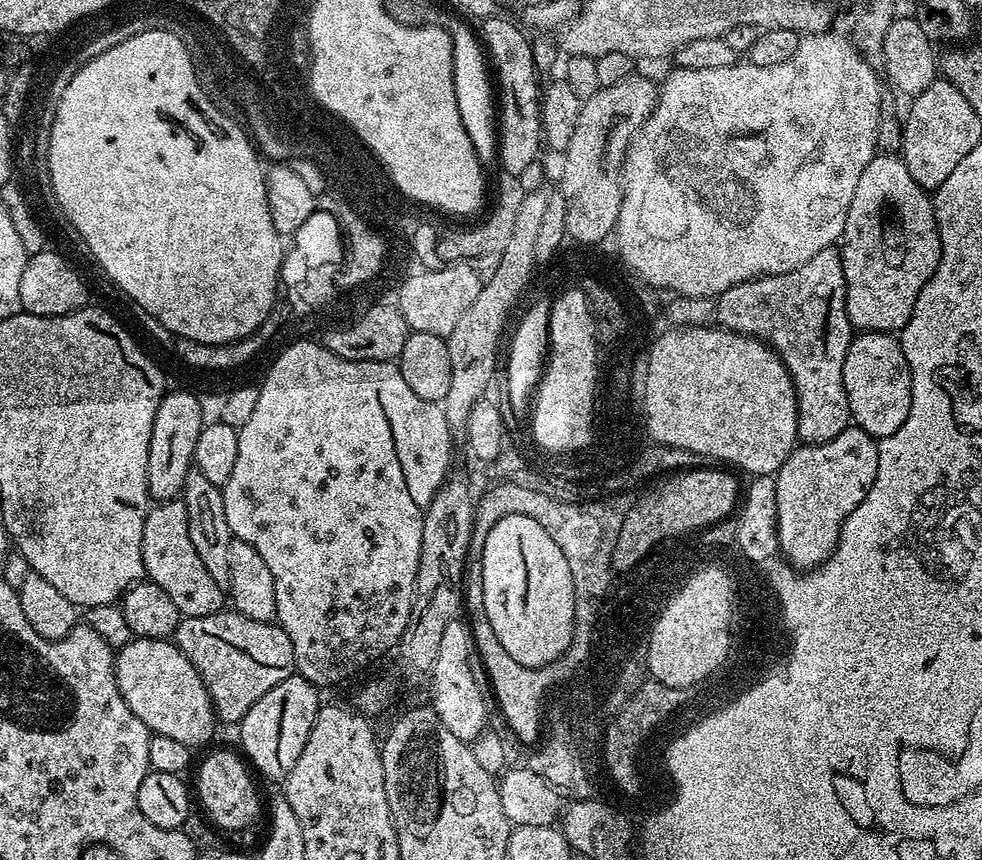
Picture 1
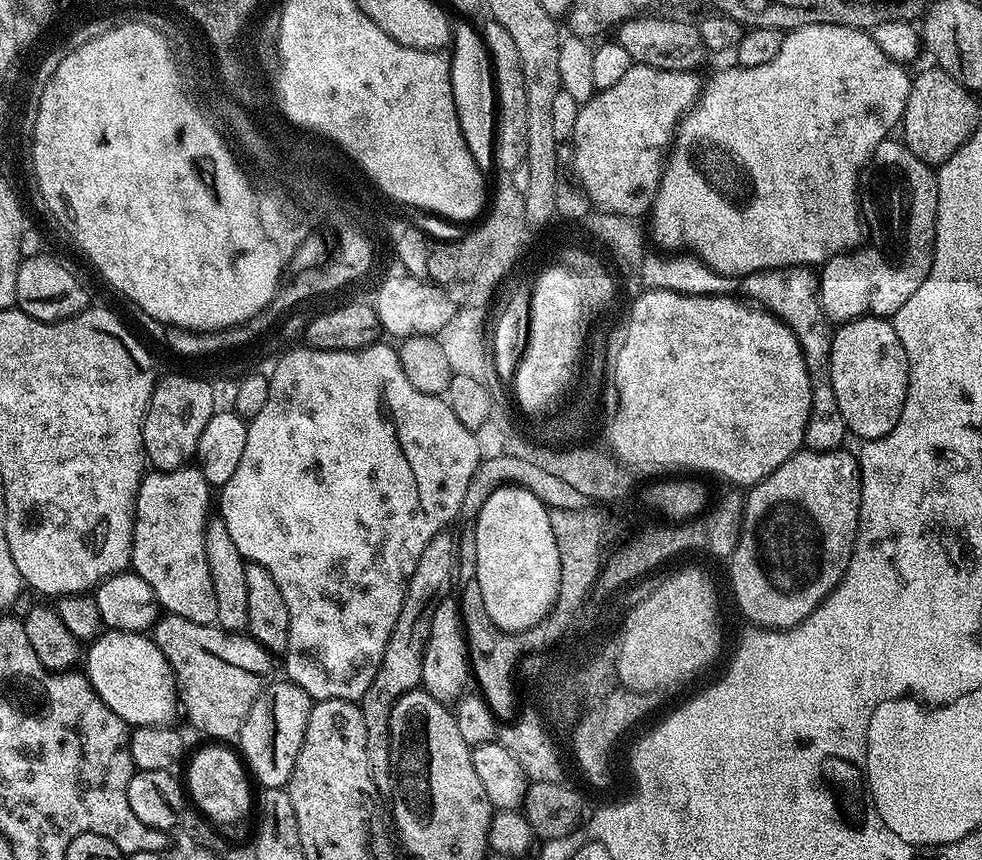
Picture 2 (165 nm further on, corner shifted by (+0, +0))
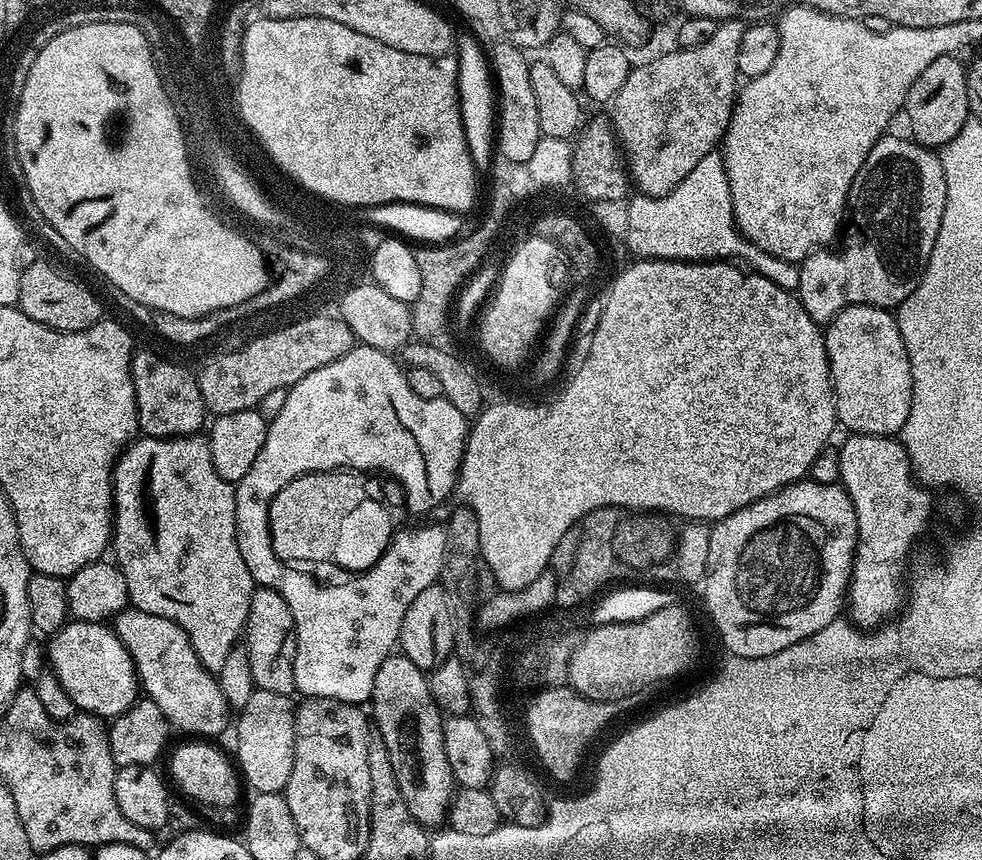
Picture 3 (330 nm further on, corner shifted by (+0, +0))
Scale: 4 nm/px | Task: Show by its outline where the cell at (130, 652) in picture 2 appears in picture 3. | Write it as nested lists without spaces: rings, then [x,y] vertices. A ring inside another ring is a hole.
[[[72,620],[57,630],[55,636],[51,637],[50,644],[52,644],[52,649],[49,650],[48,656],[52,659],[51,671],[55,672],[58,682],[62,682],[62,690],[66,690],[66,694],[70,694],[77,709],[97,718],[105,718],[104,716],[115,718],[136,703],[138,699],[136,667],[126,646],[122,646],[115,631],[107,623],[95,624],[85,620]]]

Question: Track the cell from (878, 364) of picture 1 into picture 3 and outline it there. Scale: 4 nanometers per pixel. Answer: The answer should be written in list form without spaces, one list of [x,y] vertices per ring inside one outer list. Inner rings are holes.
[[[850,304],[828,321],[824,345],[836,396],[837,421],[858,436],[899,434],[906,418],[910,418],[912,371],[895,315],[887,308]]]

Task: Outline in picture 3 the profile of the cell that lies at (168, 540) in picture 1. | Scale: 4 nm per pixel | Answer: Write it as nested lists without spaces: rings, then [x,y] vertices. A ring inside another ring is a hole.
[[[200,434],[133,439],[112,471],[112,506],[110,548],[116,551],[114,563],[126,578],[131,607],[170,618],[170,622],[182,626],[202,666],[218,674],[230,658],[230,650],[241,643],[252,591],[258,584],[242,562],[242,550],[238,550],[236,489],[214,470],[207,439]]]

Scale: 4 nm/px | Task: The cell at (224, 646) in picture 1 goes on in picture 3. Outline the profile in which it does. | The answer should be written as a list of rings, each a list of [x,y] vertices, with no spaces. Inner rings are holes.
[[[131,606],[123,608],[114,618],[114,631],[116,637],[126,646],[130,658],[136,667],[139,687],[147,699],[153,700],[162,710],[162,714],[168,720],[173,729],[181,728],[184,732],[193,732],[196,738],[216,738],[220,731],[228,724],[230,709],[226,698],[220,689],[220,681],[196,654],[194,646],[190,646],[190,638],[182,626],[170,622],[170,618],[162,618],[158,614],[146,614],[146,610],[138,610]]]

